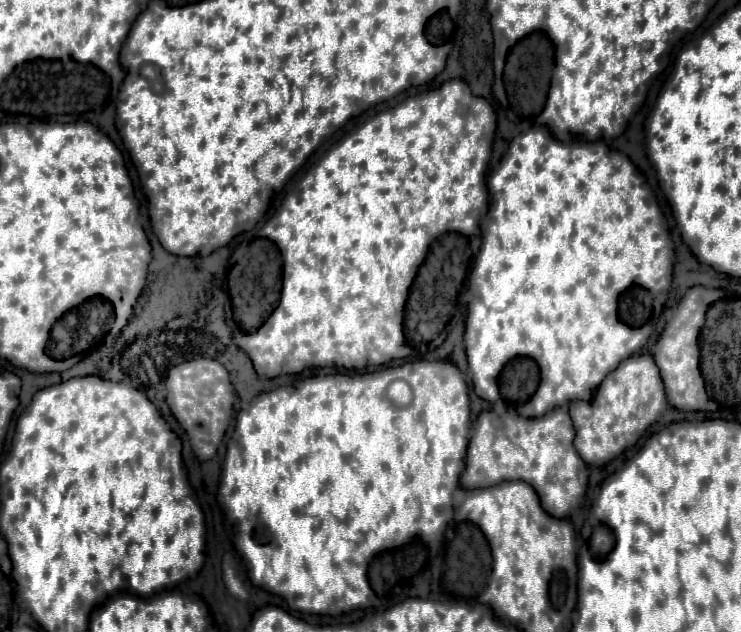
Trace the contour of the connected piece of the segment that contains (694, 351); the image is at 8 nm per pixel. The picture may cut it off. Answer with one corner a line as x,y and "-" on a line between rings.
693,287
686,292
680,300
681,302
675,307
663,311
668,319
662,335
658,337
656,345
652,347
652,355
660,369
660,377
664,381
666,399
678,411
702,411
708,403
704,381
702,381
702,375
698,369
698,359
700,359
698,339
710,305
723,298
724,295
725,292
722,289

